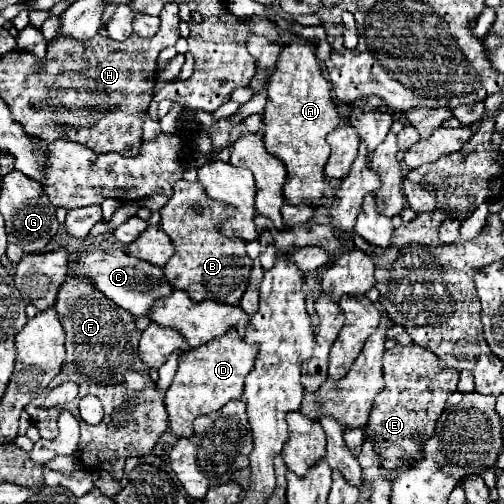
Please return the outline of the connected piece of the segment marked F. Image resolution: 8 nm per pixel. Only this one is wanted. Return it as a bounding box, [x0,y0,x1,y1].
[48,277,168,481]

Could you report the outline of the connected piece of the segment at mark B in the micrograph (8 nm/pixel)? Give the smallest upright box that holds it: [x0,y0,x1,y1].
[160,179,252,303]

